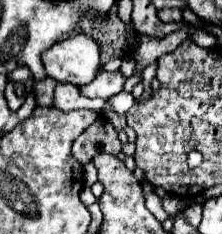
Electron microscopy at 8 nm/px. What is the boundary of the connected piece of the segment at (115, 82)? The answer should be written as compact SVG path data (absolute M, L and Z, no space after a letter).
M103 70L103 74L99 74L99 78L95 78L95 82L91 82L91 86L83 86L83 92L87 92L89 98L111 98L119 92L123 92L127 78L123 76L121 70L117 72L107 72Z

